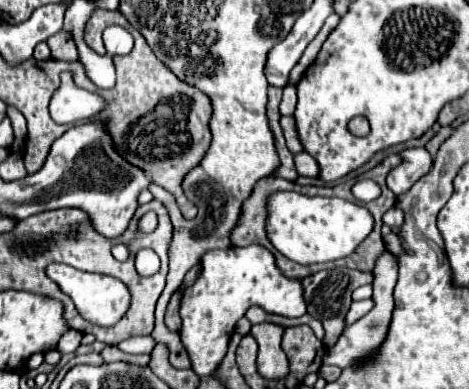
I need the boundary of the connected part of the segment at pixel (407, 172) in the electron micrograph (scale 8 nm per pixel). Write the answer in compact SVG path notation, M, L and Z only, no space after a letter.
M408 148L400 152L400 158L402 162L396 168L392 168L386 178L388 188L396 196L410 190L414 182L430 170L430 164L432 164L432 156L424 148Z

